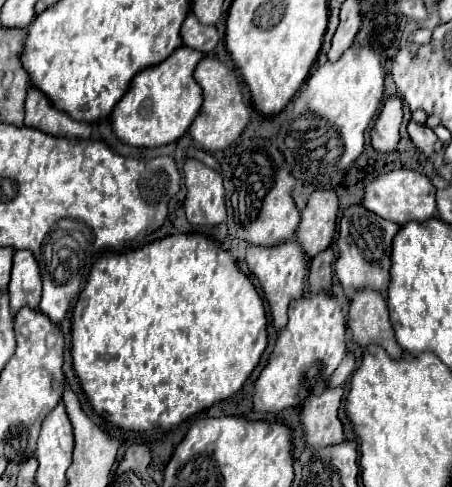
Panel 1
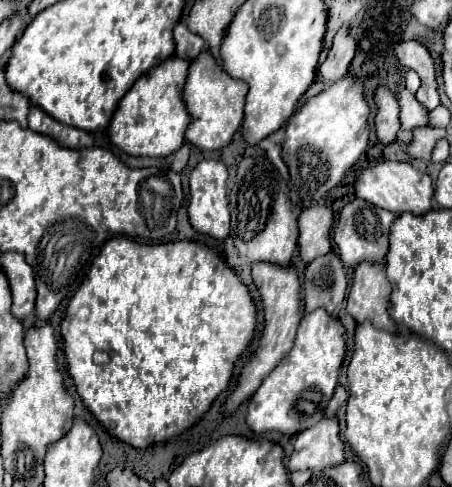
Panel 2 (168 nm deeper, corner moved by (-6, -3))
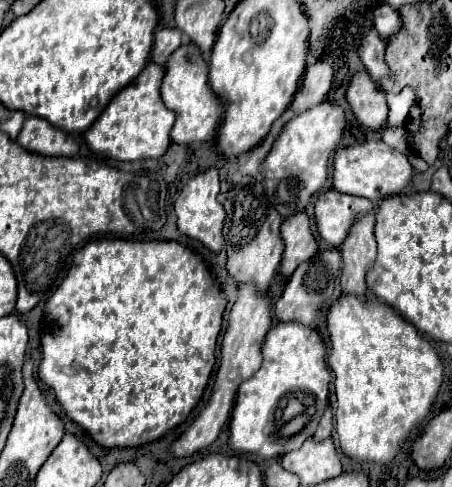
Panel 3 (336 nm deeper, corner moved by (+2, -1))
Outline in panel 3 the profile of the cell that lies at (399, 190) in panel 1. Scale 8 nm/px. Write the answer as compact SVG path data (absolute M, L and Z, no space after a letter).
M380 138L360 140L354 146L342 148L334 154L334 174L332 184L338 192L364 196L372 202L380 202L384 196L392 196L402 192L412 180L412 166L402 152L384 144Z

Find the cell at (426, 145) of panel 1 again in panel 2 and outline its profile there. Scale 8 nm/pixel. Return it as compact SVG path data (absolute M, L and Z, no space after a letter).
M402 88L396 94L398 102L400 102L400 122L404 130L414 130L414 128L424 128L428 126L428 112L424 110L424 106L414 98L414 94L410 94L406 88Z

